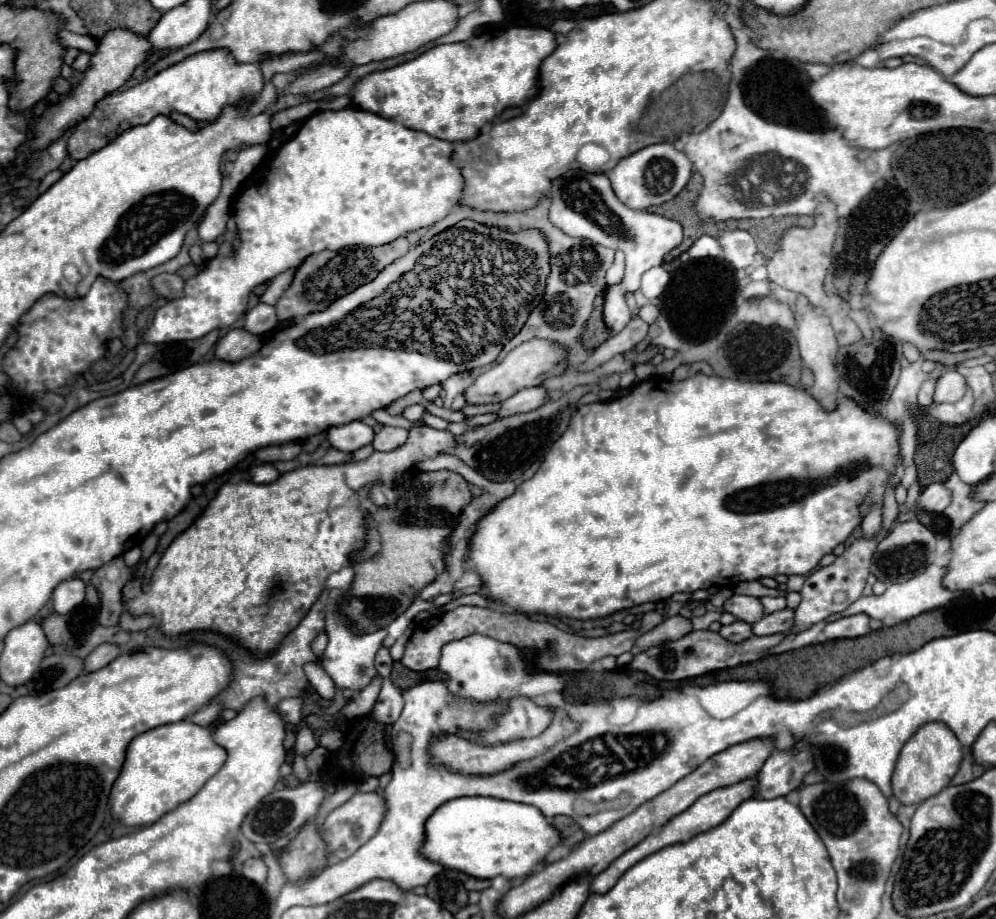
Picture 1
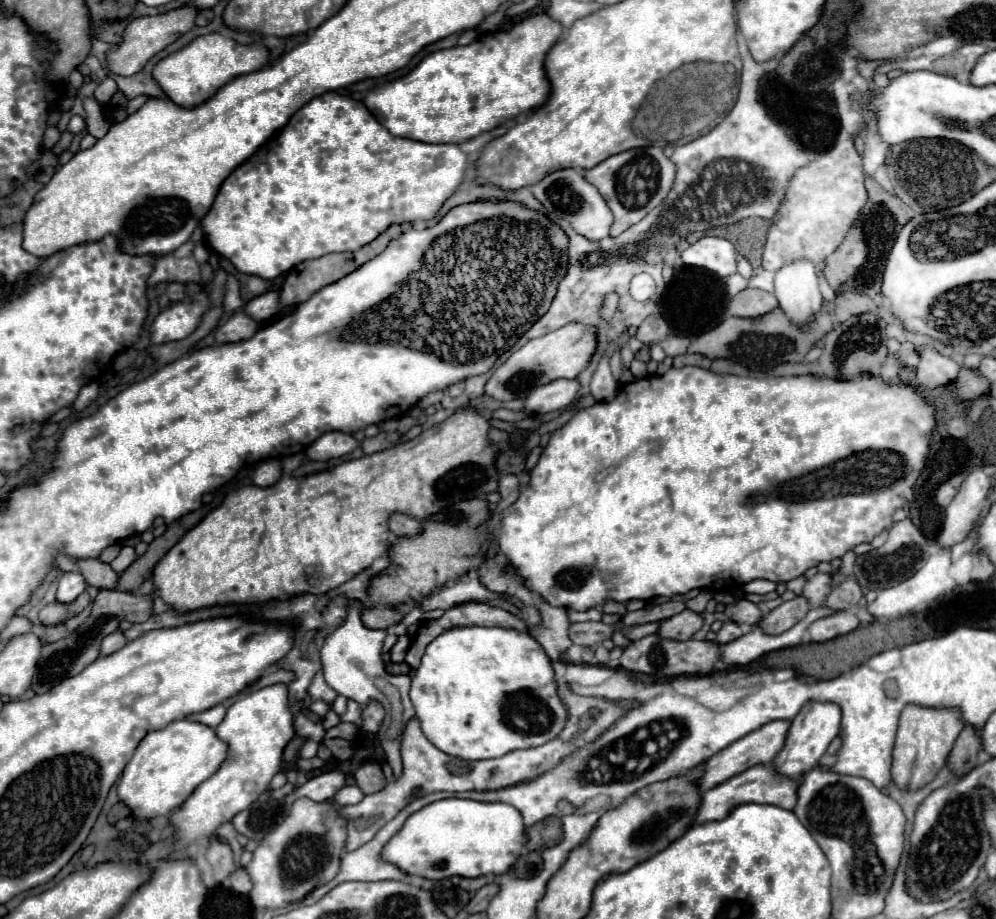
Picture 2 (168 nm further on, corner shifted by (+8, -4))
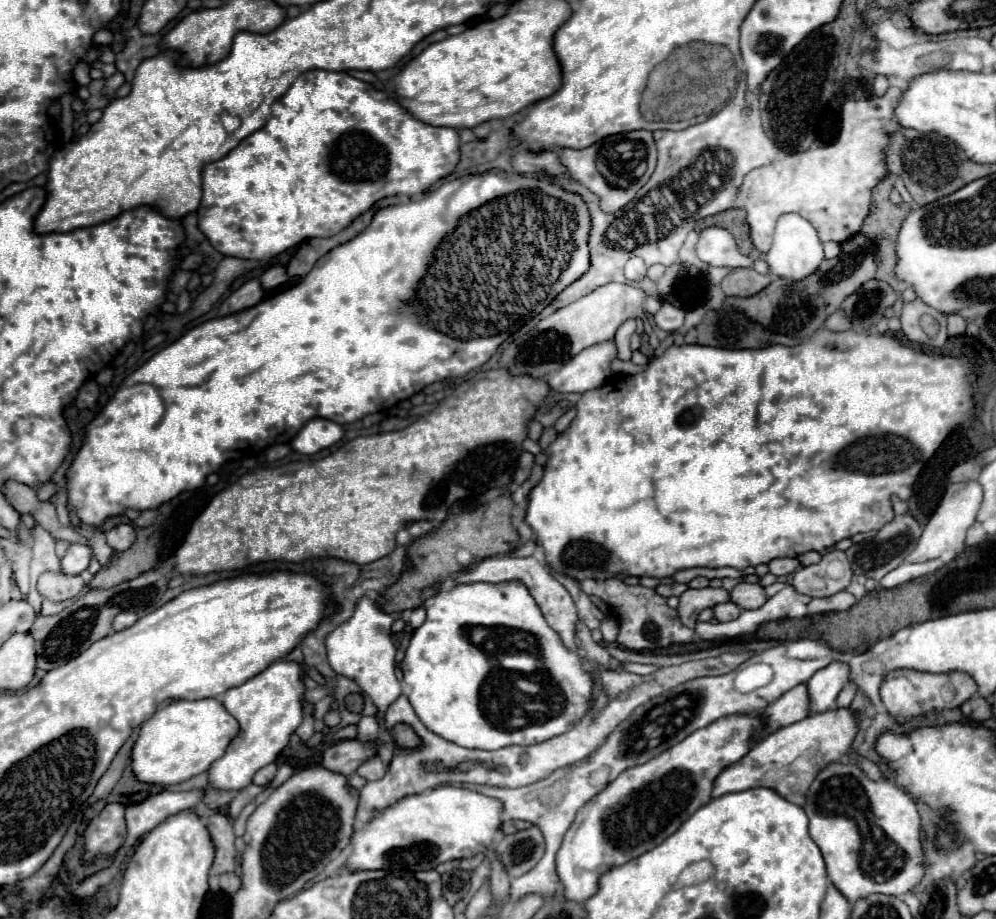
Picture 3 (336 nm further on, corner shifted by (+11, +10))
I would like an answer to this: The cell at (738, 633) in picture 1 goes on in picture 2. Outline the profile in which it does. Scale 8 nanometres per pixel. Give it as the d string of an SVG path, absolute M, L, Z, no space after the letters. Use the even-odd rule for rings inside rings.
M724 622L724 626L716 634L716 642L718 644L728 644L728 642L740 638L740 636L742 636L742 630L740 630L740 626L736 622Z

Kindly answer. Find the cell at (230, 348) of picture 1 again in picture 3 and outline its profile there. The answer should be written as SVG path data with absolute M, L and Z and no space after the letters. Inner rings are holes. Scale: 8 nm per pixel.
M257 278L247 280L239 290L235 290L229 298L225 298L225 300L221 302L219 312L221 312L221 316L227 316L227 314L233 314L233 312L251 308L251 306L255 306L257 302L261 302L263 296L265 296L265 290L261 288L261 282L259 282Z

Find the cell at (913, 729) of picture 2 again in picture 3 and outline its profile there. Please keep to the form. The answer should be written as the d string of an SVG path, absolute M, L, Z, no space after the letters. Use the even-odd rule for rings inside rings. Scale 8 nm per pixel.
M899 668L889 672L883 678L883 684L879 688L881 700L887 708L887 712L895 714L899 722L905 722L919 714L929 714L931 710L945 710L945 708L957 708L965 700L977 694L977 684L969 674L961 672L943 672L943 674L931 674L931 672L917 672Z

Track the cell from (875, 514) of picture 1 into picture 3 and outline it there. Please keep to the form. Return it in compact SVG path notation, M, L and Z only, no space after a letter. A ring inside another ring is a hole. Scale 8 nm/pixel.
M831 550L823 554L823 558L813 564L799 568L793 574L793 586L797 592L807 594L811 598L825 598L831 594L837 594L839 590L845 590L851 582L851 564L841 550ZM843 576L843 586L841 586Z

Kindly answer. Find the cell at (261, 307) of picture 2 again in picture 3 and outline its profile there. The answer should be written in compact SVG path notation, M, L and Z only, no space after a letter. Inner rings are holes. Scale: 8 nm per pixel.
M281 264L271 266L271 268L267 268L267 270L261 274L261 284L263 284L265 290L273 290L273 288L285 284L287 280L289 280L289 276L287 276L287 272L285 272L285 266L281 266Z

